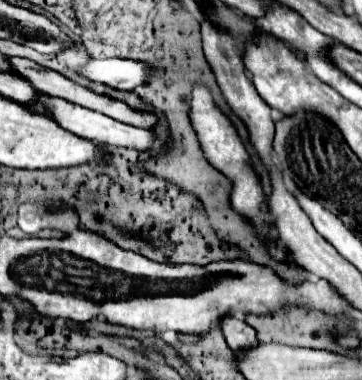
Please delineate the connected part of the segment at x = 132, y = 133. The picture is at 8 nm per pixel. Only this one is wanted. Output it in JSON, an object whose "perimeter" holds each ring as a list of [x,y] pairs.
{"perimeter":[[[44,96],[44,98],[40,100],[40,104],[34,104],[34,106],[30,106],[30,108],[36,110],[36,112],[42,112],[42,114],[52,116],[62,128],[66,128],[66,130],[70,130],[70,132],[74,132],[74,134],[78,134],[78,136],[82,136],[82,138],[88,138],[88,140],[94,138],[94,142],[104,142],[104,144],[110,144],[110,146],[134,148],[134,150],[144,152],[144,150],[150,150],[150,148],[156,144],[156,140],[158,140],[156,134],[150,132],[150,130],[132,128],[132,126],[122,124],[122,122],[118,122],[118,120],[112,120],[112,118],[108,118],[108,116],[104,116],[104,114],[86,110],[86,108],[82,108],[82,106],[78,106],[78,104],[70,104],[68,100]]]}

